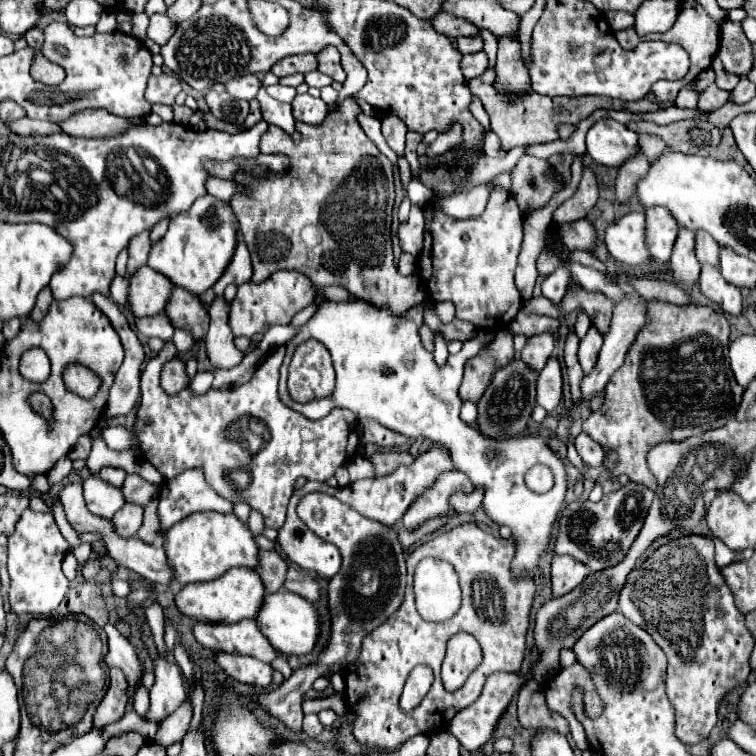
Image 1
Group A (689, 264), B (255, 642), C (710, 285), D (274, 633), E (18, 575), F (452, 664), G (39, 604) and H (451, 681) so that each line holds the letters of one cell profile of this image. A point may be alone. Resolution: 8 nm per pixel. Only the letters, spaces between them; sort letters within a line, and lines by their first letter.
A
B
C
D
E G
F H

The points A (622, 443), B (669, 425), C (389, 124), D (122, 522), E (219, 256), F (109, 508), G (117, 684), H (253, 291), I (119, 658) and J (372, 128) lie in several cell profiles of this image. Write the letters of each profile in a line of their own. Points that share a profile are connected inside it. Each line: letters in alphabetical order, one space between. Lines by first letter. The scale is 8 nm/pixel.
A B
C
D
E
F
G
H
I
J

